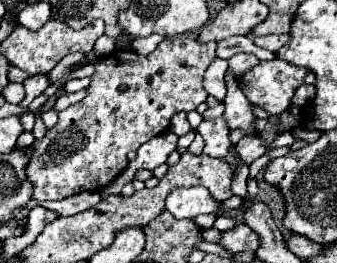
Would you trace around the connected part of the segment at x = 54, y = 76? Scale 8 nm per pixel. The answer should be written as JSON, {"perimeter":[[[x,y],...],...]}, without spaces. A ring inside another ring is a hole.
{"perimeter":[[[77,52],[77,54],[71,54],[69,58],[63,58],[61,62],[59,62],[53,70],[51,70],[47,76],[50,80],[51,85],[57,85],[59,83],[66,83],[68,80],[73,78],[73,75],[68,74],[69,66],[73,66],[73,64],[77,64],[77,62],[81,62],[85,58],[85,54],[81,54],[81,52]]]}

